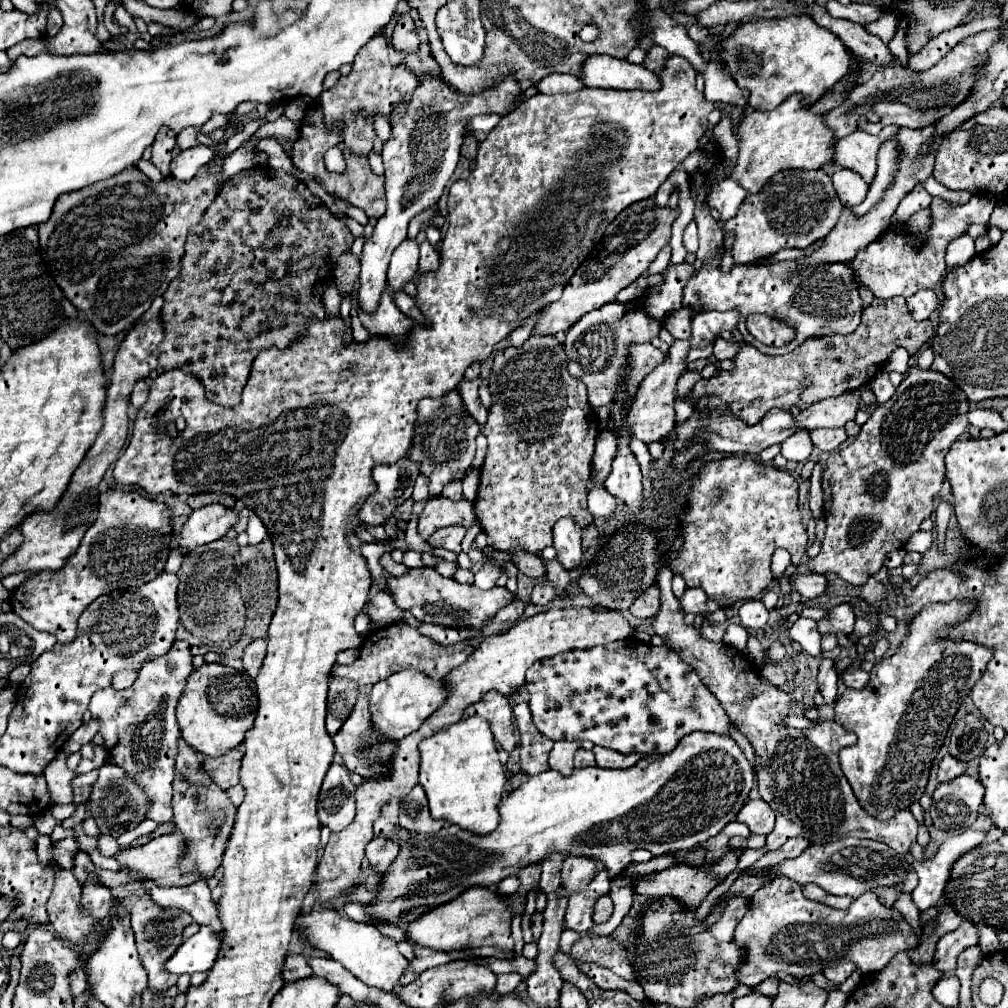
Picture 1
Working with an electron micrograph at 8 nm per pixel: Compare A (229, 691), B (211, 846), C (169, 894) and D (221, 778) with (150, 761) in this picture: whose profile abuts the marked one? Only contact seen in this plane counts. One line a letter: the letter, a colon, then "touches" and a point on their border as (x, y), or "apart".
A: touches (177, 703)
B: touches (173, 779)
C: apart
D: apart

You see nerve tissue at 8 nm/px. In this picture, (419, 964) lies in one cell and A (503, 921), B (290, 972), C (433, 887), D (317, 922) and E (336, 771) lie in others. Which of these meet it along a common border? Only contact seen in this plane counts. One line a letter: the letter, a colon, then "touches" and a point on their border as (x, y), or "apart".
A: touches (433, 948)
B: apart
C: apart
D: touches (403, 973)
E: apart

